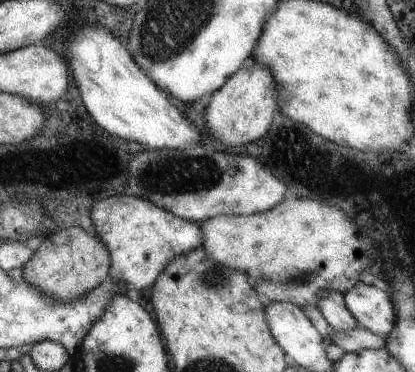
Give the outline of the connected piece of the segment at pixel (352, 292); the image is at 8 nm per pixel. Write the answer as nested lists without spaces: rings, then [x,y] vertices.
[[[359,281],[343,294],[347,309],[359,326],[382,338],[390,333],[395,315],[386,291]]]

